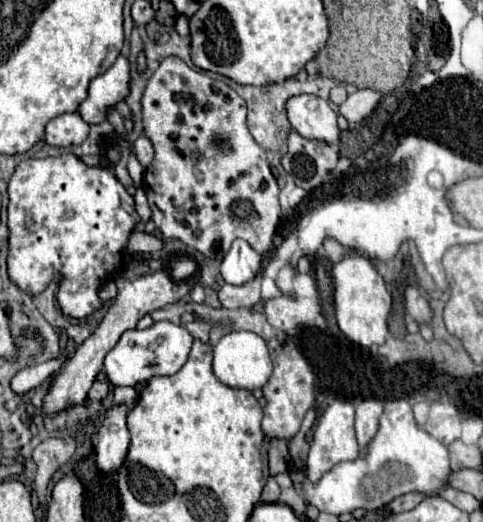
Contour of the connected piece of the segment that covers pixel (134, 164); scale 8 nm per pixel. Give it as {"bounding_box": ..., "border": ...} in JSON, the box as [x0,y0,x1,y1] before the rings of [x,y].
{"bounding_box":[128,148,144,186],"border":[[[130,148],[130,160],[128,160],[128,172],[130,172],[130,176],[132,176],[134,184],[136,184],[136,186],[140,186],[140,184],[142,184],[142,172],[144,172],[144,168],[142,168],[142,164],[138,162],[138,158],[134,156],[132,148]]]}

